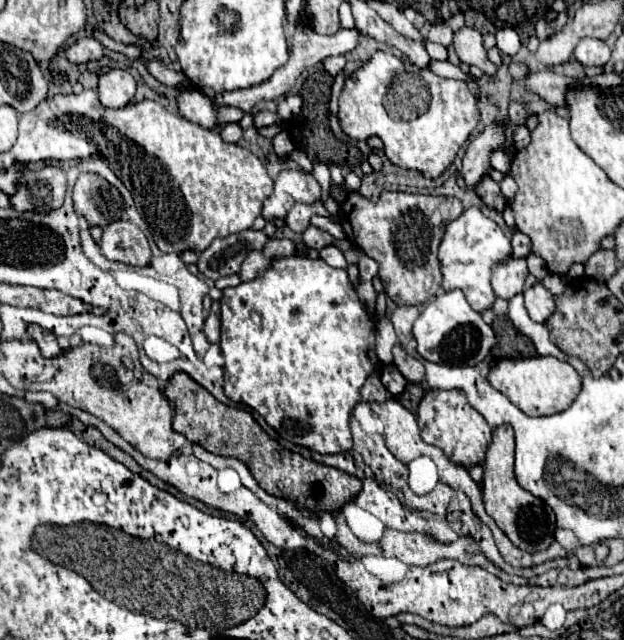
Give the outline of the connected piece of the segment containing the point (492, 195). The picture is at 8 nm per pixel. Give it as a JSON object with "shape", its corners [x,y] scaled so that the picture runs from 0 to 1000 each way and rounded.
{"shape":[[[777,275],[777,278],[764,288],[761,300],[768,303],[768,309],[771,309],[784,325],[790,325],[790,328],[796,328],[796,331],[806,331],[806,328],[813,325],[813,309],[803,303],[800,288],[790,284],[784,275]]]}

